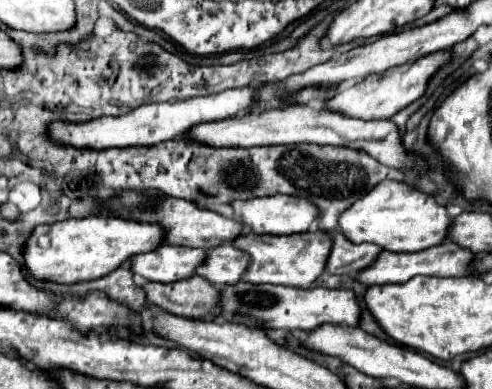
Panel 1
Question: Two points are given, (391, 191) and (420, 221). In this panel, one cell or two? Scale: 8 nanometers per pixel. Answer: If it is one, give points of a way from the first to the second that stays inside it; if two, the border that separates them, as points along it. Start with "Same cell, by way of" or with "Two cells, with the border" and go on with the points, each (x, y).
Same cell, by way of (407, 202)

